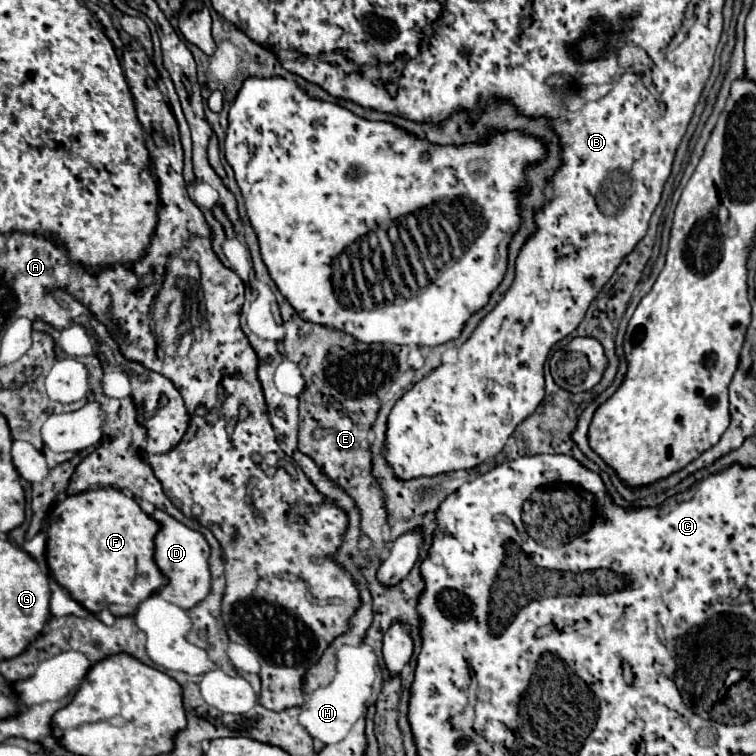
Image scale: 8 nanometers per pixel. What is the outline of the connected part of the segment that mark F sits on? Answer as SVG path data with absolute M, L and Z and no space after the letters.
M97 488L73 496L63 496L51 508L49 520L51 524L47 528L47 564L51 576L85 610L95 614L107 608L113 616L131 616L143 600L147 600L167 582L153 562L153 538L159 530L159 524L151 516L143 514L135 498L125 496L117 488Z

